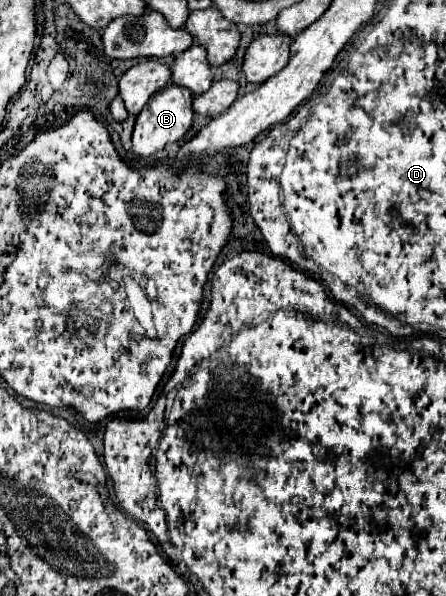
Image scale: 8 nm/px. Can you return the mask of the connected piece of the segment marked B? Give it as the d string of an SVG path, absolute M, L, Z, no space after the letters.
M169 83L165 85L153 99L147 103L147 107L137 115L135 129L133 129L133 151L149 157L157 151L161 151L167 143L179 141L193 123L193 93L181 85Z

